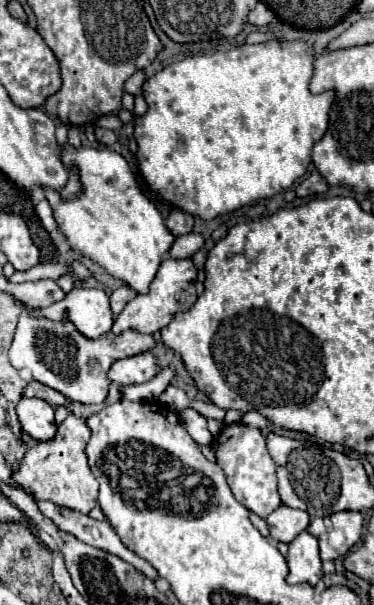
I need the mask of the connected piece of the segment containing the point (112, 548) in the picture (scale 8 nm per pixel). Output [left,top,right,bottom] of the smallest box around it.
[36,500,158,580]

